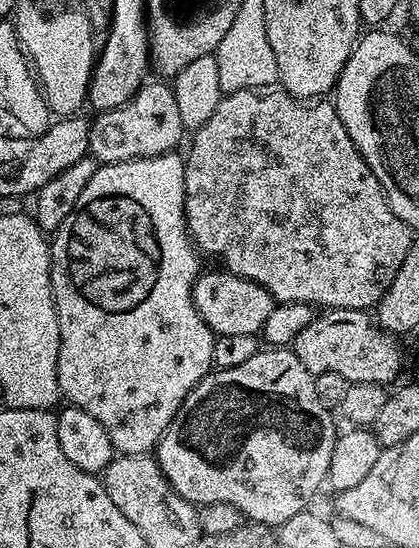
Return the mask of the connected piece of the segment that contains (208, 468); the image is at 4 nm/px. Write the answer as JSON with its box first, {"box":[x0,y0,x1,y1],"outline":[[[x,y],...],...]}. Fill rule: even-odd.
{"box":[156,346,336,526],"outline":[[[270,346],[265,350],[259,350],[255,356],[248,358],[248,362],[232,366],[232,370],[212,370],[188,394],[188,398],[184,398],[182,411],[176,414],[176,418],[172,418],[168,430],[160,438],[156,459],[160,470],[166,475],[166,481],[173,486],[176,494],[180,494],[180,498],[184,498],[189,504],[201,506],[212,502],[228,502],[228,506],[236,506],[236,510],[240,510],[247,521],[256,524],[277,526],[288,522],[292,514],[307,511],[309,504],[306,503],[317,494],[318,487],[326,484],[328,462],[332,462],[332,446],[336,439],[334,420],[330,417],[325,402],[318,397],[318,388],[314,384],[317,384],[316,377],[304,370],[300,358],[296,358],[293,350],[286,346]]]}

